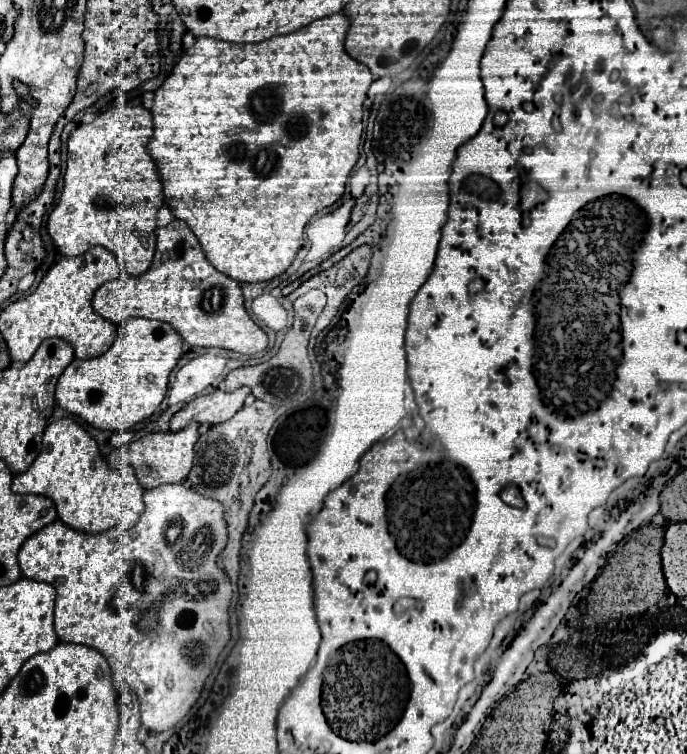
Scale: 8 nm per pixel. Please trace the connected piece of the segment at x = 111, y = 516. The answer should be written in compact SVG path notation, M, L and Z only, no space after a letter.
M60 419L46 427L40 455L34 459L26 473L14 475L12 491L20 495L34 493L52 499L58 511L58 519L64 525L68 525L74 531L92 535L114 527L124 515L124 511L133 506L133 501L135 523L145 508L143 502L145 490L136 481L132 467L126 465L112 469L96 449L96 441L72 419Z

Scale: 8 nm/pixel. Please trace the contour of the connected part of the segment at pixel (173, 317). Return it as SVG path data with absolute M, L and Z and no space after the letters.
M178 219L156 229L156 253L150 269L138 277L122 271L114 281L96 291L92 309L116 325L126 323L130 317L164 321L172 325L190 347L216 347L254 355L268 345L266 333L244 309L240 285L208 263L190 227Z

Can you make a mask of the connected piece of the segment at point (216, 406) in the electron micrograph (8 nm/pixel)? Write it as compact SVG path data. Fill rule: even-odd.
M240 387L232 393L214 389L208 395L200 395L172 417L170 431L176 433L192 421L196 421L200 425L204 425L204 423L206 425L224 423L230 417L234 417L234 413L244 405L244 399L248 395L250 395L250 387Z

